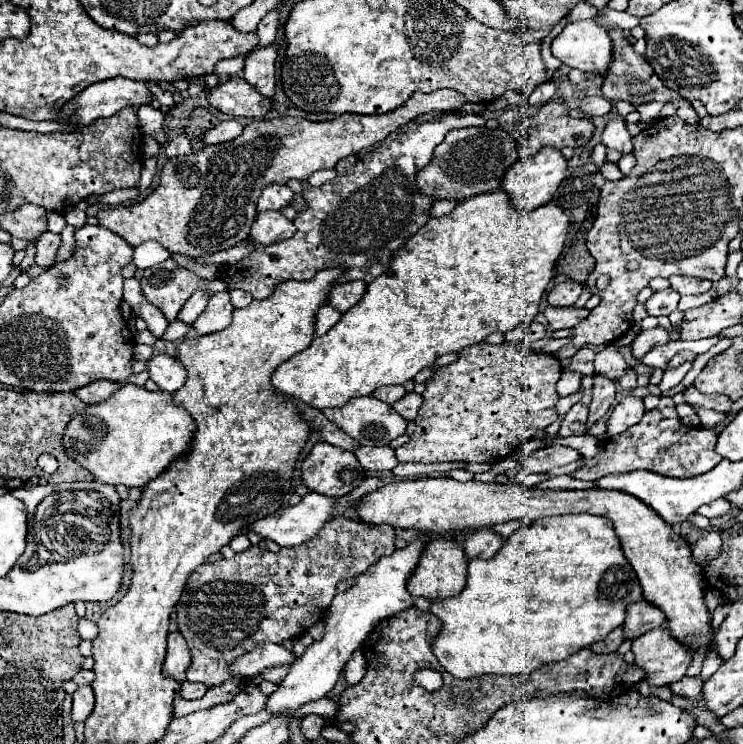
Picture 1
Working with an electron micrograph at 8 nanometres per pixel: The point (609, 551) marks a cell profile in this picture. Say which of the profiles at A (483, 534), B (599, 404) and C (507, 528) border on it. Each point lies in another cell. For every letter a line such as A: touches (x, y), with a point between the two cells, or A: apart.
A: touches (489, 558)
B: apart
C: touches (515, 531)

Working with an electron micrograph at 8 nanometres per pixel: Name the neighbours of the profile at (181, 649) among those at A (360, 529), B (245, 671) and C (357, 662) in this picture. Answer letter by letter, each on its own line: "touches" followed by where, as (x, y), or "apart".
A: touches (189, 652)
B: apart
C: apart

